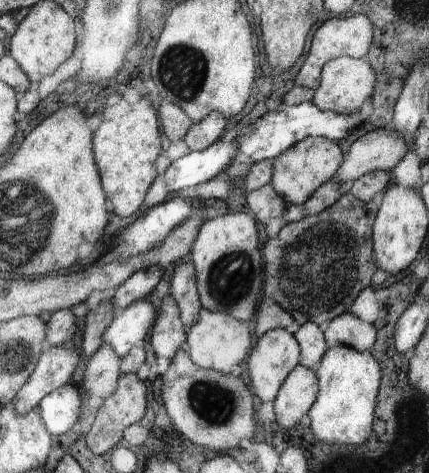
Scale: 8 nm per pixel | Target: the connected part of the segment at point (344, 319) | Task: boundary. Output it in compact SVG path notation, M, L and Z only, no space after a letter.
M349 313L331 319L327 329L323 331L327 351L331 347L343 345L359 353L369 353L375 343L375 337L377 337L377 331L373 329L373 325L367 325Z

